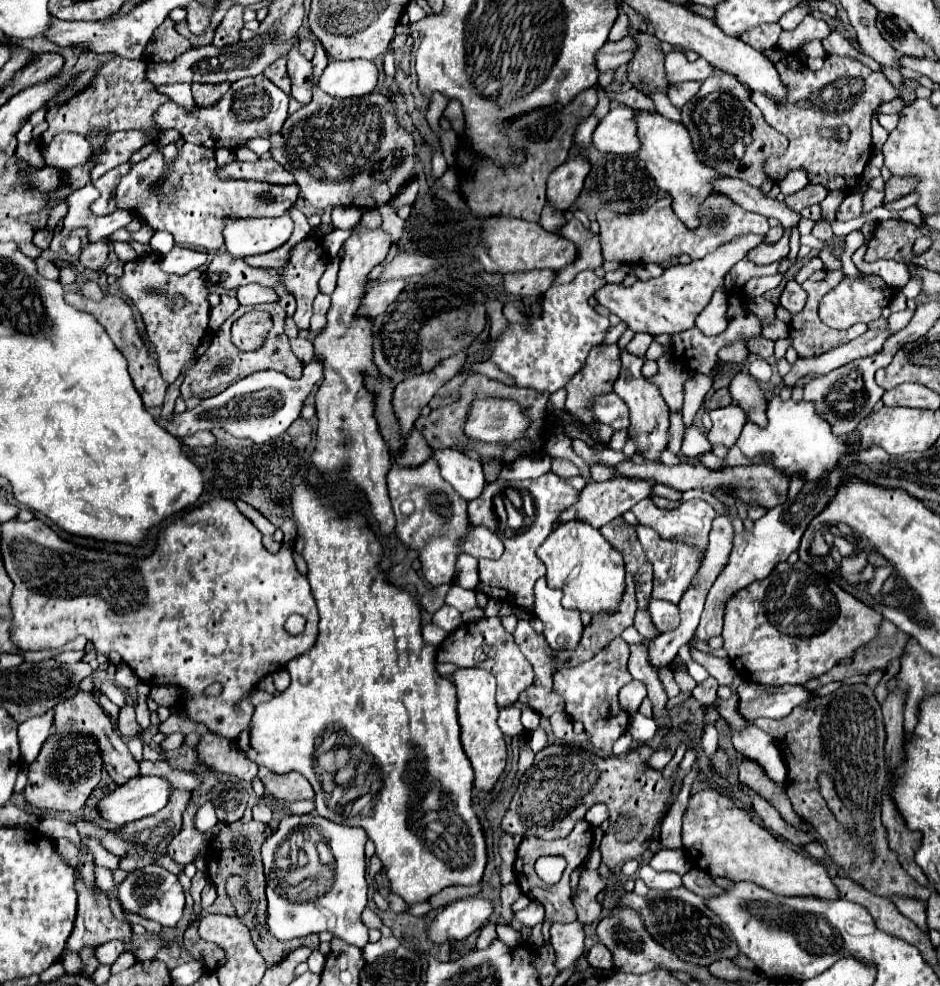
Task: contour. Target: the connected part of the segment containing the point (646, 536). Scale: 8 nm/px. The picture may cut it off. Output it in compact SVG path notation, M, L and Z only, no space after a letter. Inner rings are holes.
M642 524L636 526L636 534L638 534L638 540L642 542L642 548L644 548L644 554L646 554L648 562L654 566L654 590L652 590L652 598L670 600L670 602L678 604L684 588L690 584L692 576L696 574L696 568L700 566L696 550L692 550L686 544L680 544L680 542L662 540L652 528L642 526Z

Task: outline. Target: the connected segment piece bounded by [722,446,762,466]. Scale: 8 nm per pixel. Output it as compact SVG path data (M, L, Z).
M732 446L722 462L724 462L726 466L738 466L738 464L756 464L756 462L762 462L762 458L756 458L756 460L744 460L744 458L740 456L740 450L738 450L736 446Z

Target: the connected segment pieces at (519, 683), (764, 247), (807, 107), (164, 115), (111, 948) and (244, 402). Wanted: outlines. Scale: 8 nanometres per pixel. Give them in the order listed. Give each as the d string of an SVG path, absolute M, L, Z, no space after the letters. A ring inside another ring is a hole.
M482 618L478 622L466 622L456 632L450 632L444 642L438 646L438 662L452 662L464 668L482 668L496 676L498 680L498 696L496 702L500 708L512 706L518 702L518 696L532 684L534 672L520 648L516 648L512 634L506 632L500 624L500 618Z
M790 228L784 232L784 236L782 236L778 242L774 242L774 244L762 242L760 246L752 248L752 250L746 254L746 258L748 258L750 262L758 264L758 266L764 266L764 264L772 264L772 262L776 262L776 260L786 258L788 252L790 252Z
M770 48L764 54L776 64L780 78L788 88L788 108L776 108L768 96L760 96L756 92L752 92L752 100L762 110L764 120L790 140L784 156L768 160L768 174L772 174L774 180L782 180L788 170L802 166L812 184L822 184L826 190L854 190L858 186L860 174L864 172L864 166L872 156L870 118L874 108L900 96L900 92L908 88L916 92L920 82L908 78L900 88L896 88L882 72L872 72L862 62L842 56L826 56L822 70L812 72L794 54L780 48ZM818 126L848 126L850 138L842 142L822 140L816 132Z
M258 74L250 80L232 82L230 90L212 108L196 106L192 114L186 114L184 108L176 102L166 104L160 112L156 112L156 124L160 124L160 128L180 130L184 140L192 144L202 144L208 148L238 148L248 138L266 138L272 132L278 132L286 116L288 96L280 88L276 88L276 84L272 84L264 74Z
M112 940L112 942L100 944L98 948L94 948L96 960L98 960L100 964L112 964L122 952L124 952L124 944L122 944L120 940Z
M312 360L304 368L302 378L298 380L288 378L276 370L254 372L254 374L238 380L236 384L232 384L218 396L202 400L202 404L198 408L186 410L184 414L174 414L170 424L164 422L162 418L158 418L158 422L174 436L192 436L202 430L224 428L226 432L230 432L236 438L248 438L254 444L266 444L272 438L282 436L290 428L290 424L300 416L300 410L302 410L306 398L310 396L314 384L320 380L322 380L322 366L316 360Z

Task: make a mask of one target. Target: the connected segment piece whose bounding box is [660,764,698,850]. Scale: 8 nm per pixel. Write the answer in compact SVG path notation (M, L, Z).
M698 764L692 766L692 772L684 778L684 786L680 790L680 794L676 796L676 802L672 806L672 810L666 814L664 822L662 822L662 834L660 834L660 844L664 848L682 848L682 834L680 834L680 824L682 824L682 814L686 810L688 798L690 798L690 784L692 780L698 776Z

